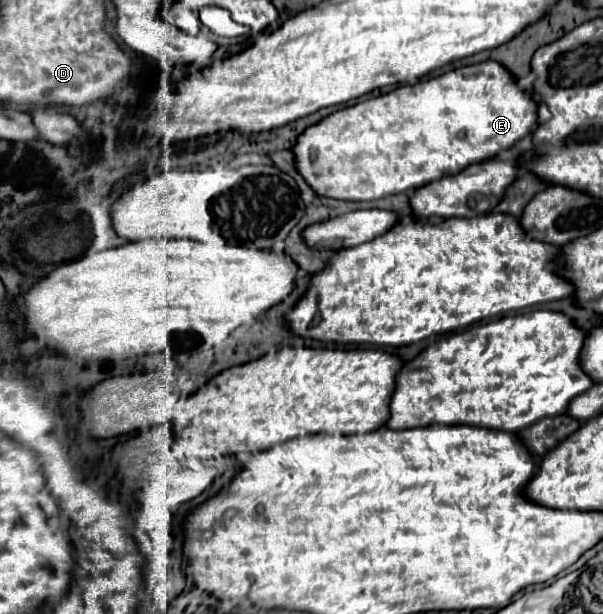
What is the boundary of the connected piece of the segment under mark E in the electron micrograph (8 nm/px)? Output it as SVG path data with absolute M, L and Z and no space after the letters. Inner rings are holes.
M484 61L416 85L402 85L386 95L334 111L298 137L294 147L296 167L318 195L346 201L372 201L422 187L444 175L456 175L456 171L472 163L480 163L514 147L516 141L530 135L536 125L538 103L532 93L520 89L516 77L502 63Z

